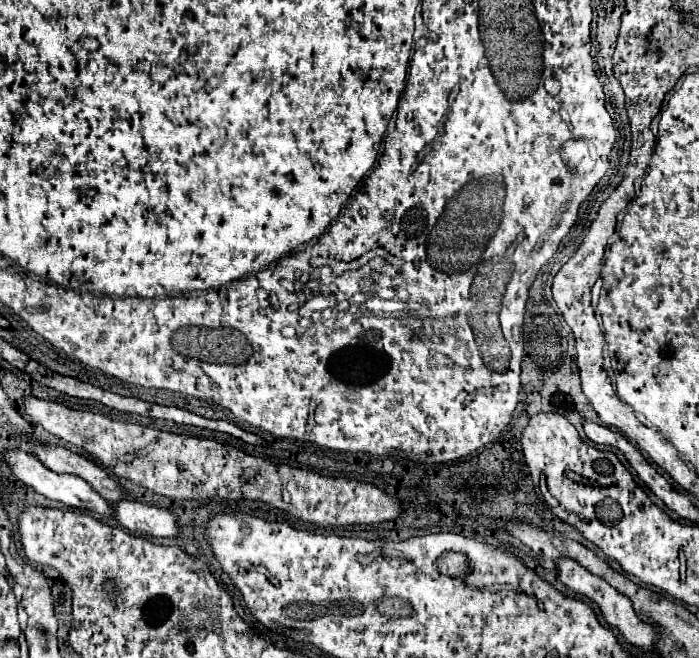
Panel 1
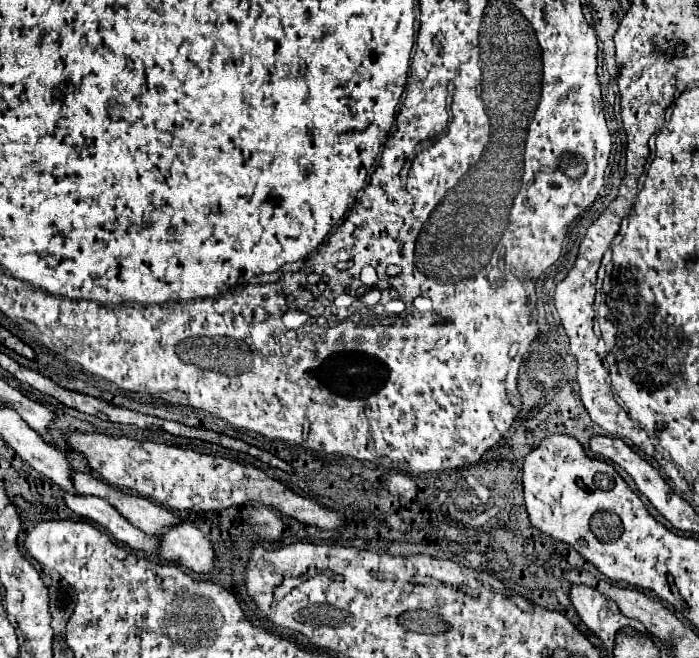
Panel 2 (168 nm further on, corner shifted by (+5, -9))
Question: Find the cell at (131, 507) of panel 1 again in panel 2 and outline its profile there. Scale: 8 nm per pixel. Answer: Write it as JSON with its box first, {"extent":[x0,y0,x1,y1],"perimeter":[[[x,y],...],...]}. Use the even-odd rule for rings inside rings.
{"extent":[159,521,217,575],"perimeter":[[[185,521],[177,527],[171,527],[159,539],[159,555],[163,559],[183,565],[197,575],[211,575],[217,571],[213,543],[193,523]]]}

